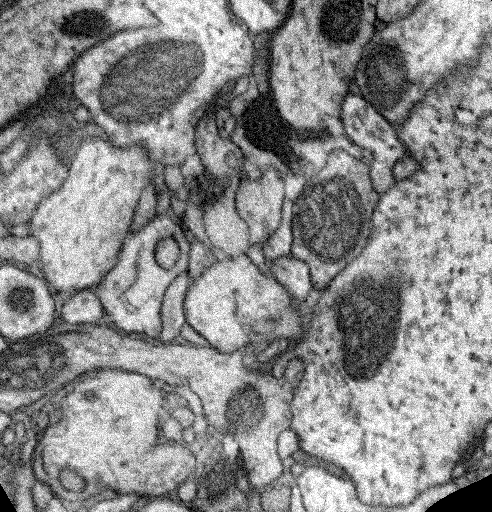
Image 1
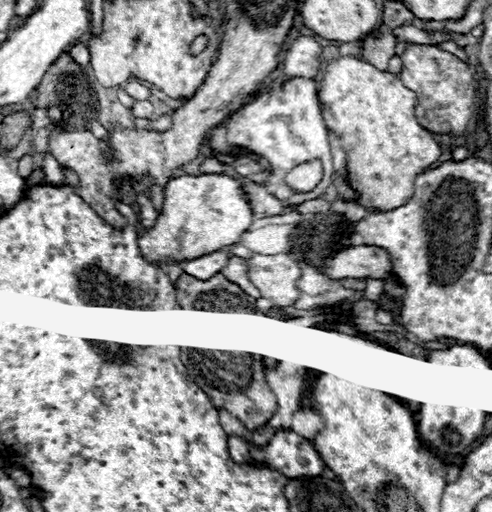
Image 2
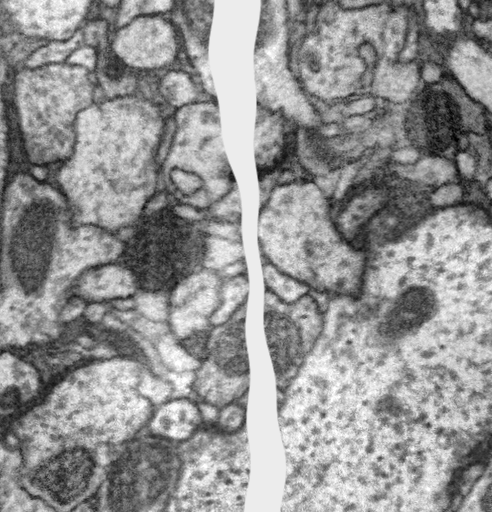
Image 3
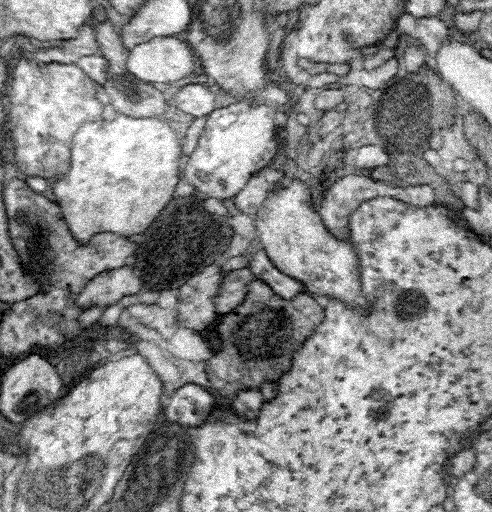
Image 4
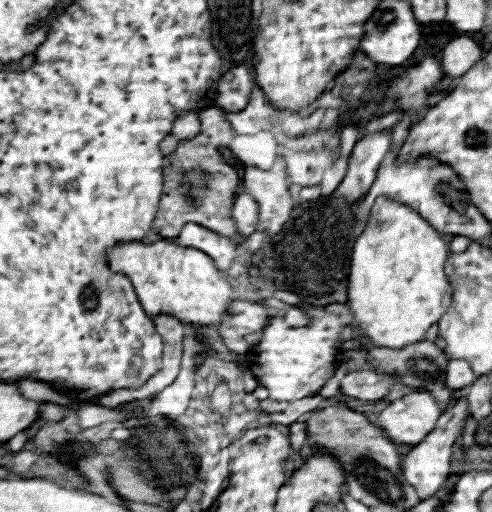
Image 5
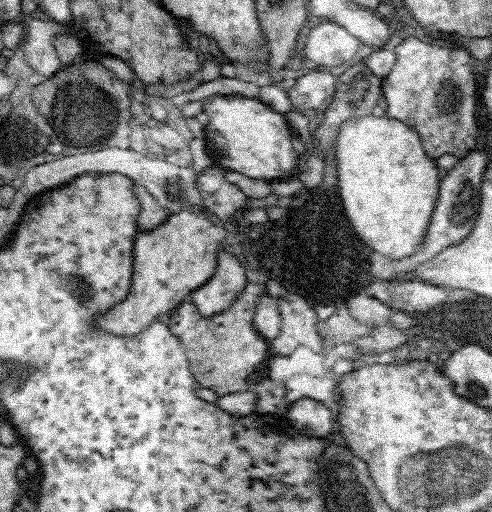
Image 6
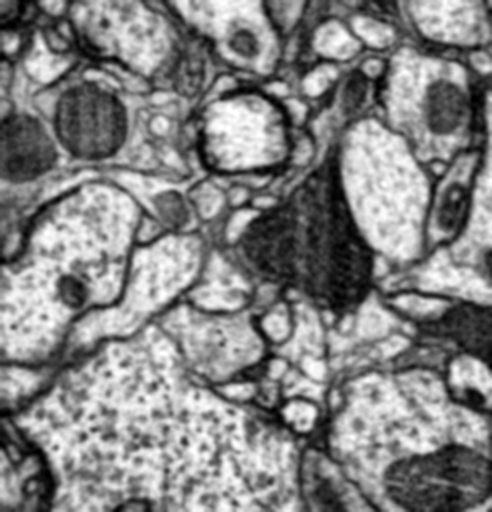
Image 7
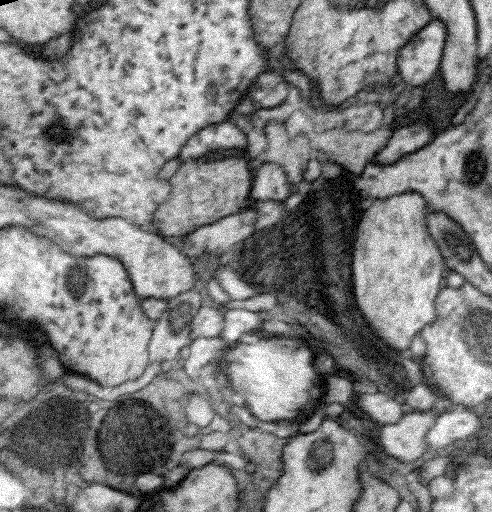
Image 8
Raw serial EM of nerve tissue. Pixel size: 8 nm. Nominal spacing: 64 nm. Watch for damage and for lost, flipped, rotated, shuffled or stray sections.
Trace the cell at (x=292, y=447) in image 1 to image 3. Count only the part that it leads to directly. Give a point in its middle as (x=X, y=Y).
(x=467, y=164)

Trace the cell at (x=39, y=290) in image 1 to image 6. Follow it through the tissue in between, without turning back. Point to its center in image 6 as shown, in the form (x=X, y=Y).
(x=328, y=45)

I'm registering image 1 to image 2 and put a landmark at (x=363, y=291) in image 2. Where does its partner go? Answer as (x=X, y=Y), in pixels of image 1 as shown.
(x=234, y=115)

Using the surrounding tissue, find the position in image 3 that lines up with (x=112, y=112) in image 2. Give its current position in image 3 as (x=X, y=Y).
(x=394, y=127)

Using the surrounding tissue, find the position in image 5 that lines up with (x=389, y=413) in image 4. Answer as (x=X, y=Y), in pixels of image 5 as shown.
(x=45, y=171)

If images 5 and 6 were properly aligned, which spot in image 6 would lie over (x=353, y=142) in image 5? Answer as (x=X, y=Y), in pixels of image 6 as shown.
(x=395, y=314)

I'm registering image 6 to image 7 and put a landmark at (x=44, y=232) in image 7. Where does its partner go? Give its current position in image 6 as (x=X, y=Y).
(x=39, y=221)

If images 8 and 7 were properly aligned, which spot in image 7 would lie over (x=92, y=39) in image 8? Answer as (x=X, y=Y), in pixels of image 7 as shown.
(x=166, y=499)

